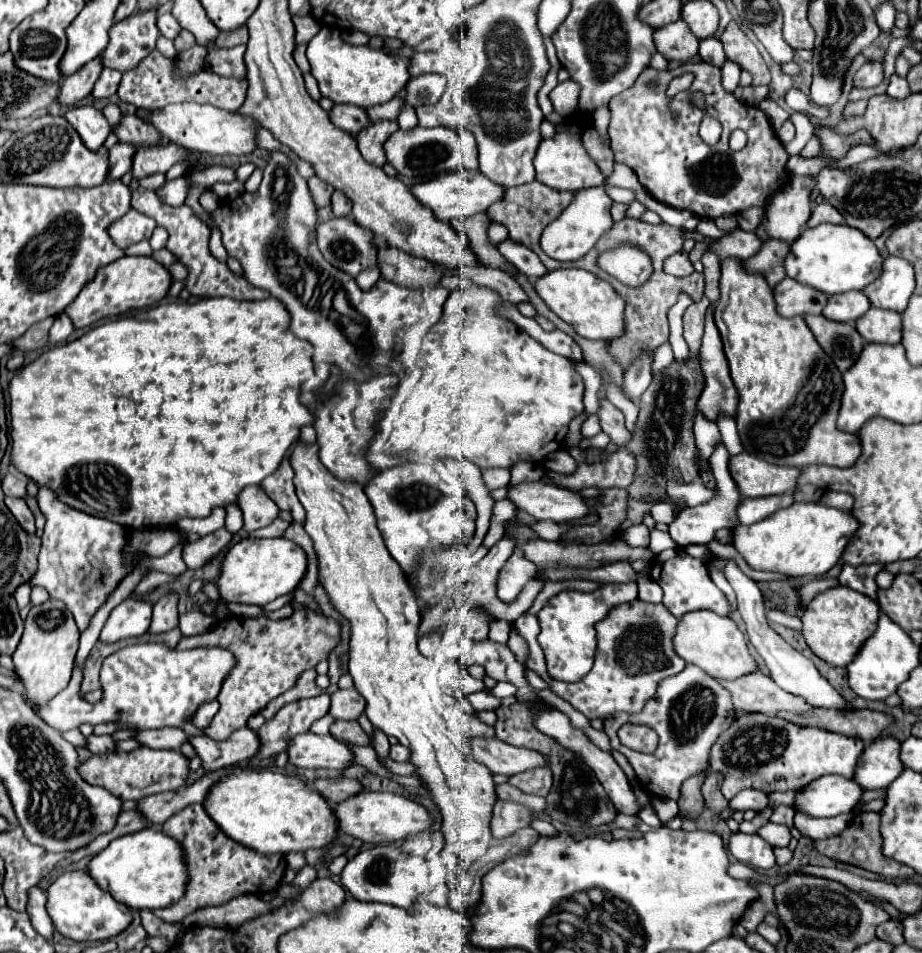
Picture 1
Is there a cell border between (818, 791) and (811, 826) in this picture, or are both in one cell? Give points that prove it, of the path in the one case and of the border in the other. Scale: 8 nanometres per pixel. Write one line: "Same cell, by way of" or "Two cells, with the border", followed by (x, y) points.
Two cells, with the border (796, 809), (804, 810), (804, 813), (809, 813), (814, 817), (837, 817), (843, 814), (853, 812)

